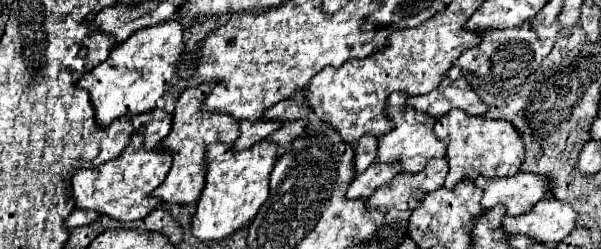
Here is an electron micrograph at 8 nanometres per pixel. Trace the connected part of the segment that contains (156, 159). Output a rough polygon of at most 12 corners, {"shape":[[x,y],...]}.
{"shape":[[133,133],[117,159],[71,179],[75,207],[143,219],[171,169]]}

